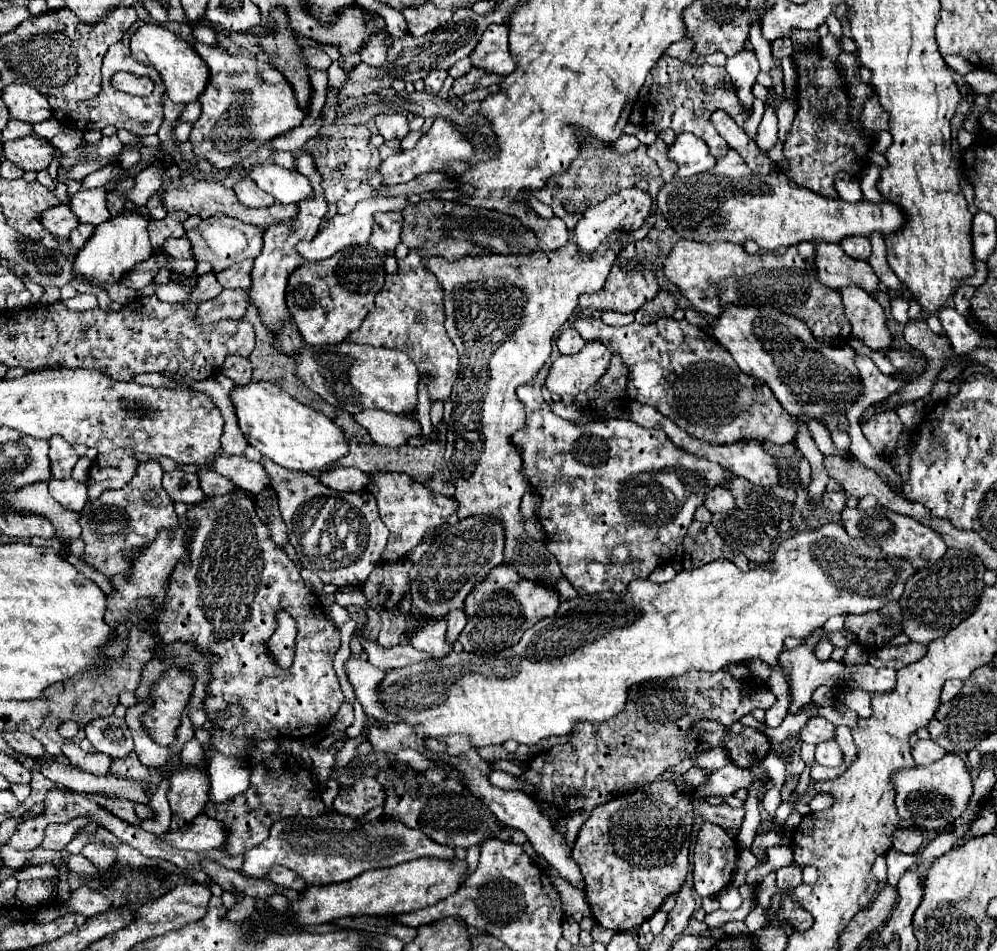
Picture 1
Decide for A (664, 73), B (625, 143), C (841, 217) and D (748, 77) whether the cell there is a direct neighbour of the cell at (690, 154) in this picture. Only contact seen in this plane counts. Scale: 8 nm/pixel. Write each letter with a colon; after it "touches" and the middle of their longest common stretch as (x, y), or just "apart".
A: touches (702, 141)
B: apart
C: touches (699, 173)
D: apart

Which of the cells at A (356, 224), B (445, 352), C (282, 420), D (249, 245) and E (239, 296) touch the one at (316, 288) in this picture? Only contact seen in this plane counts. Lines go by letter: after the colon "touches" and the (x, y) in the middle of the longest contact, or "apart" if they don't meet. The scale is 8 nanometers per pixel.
A: touches (335, 253)
B: touches (371, 309)
C: apart
D: apart
E: apart

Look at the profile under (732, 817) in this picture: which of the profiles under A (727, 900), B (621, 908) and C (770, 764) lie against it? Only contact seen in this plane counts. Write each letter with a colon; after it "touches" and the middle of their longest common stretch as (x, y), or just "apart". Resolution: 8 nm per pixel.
A: apart
B: touches (693, 808)
C: apart

